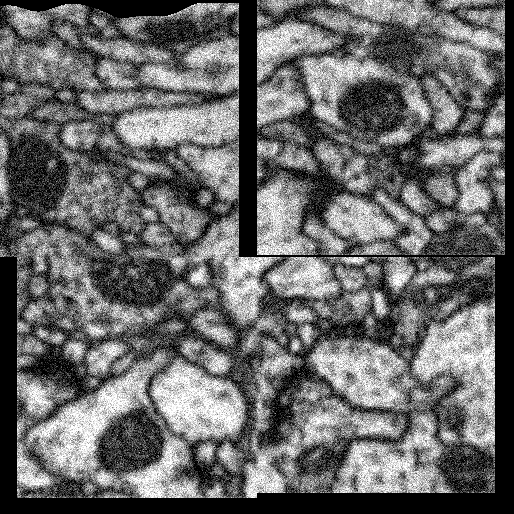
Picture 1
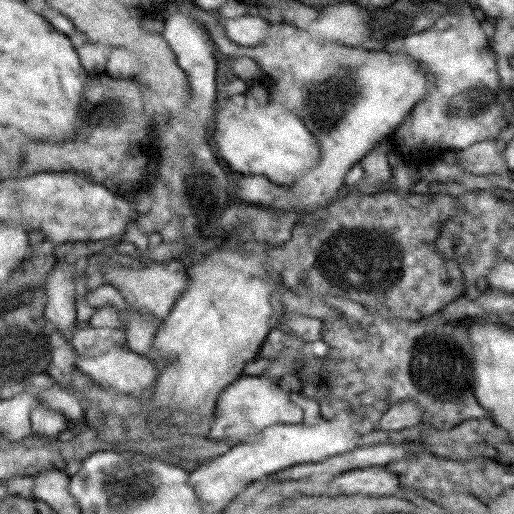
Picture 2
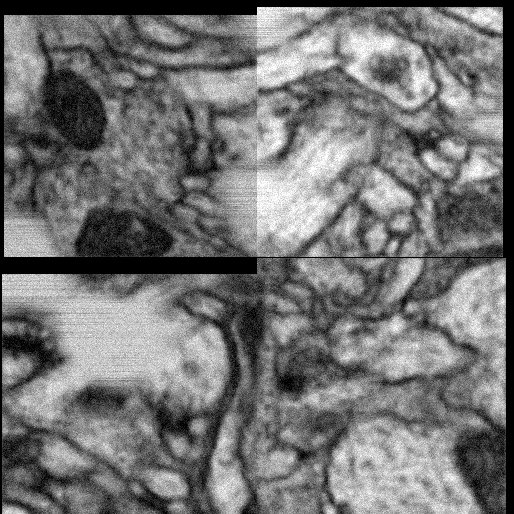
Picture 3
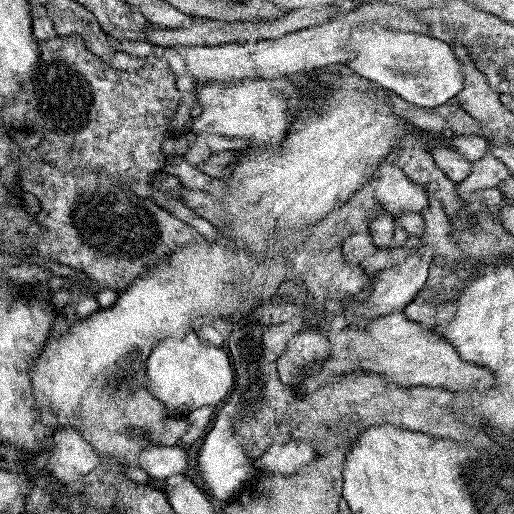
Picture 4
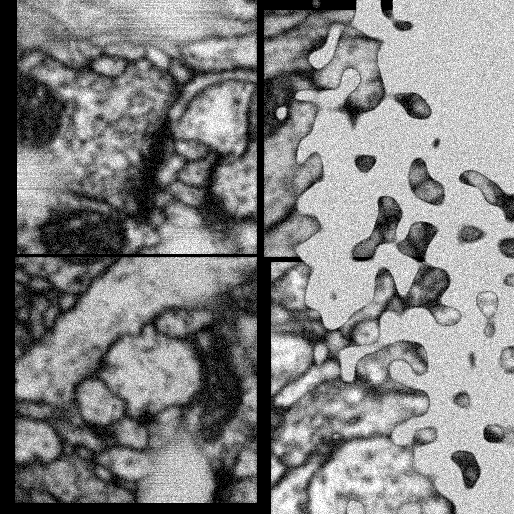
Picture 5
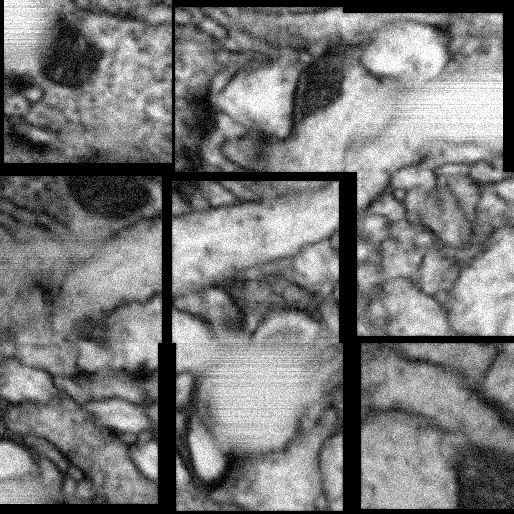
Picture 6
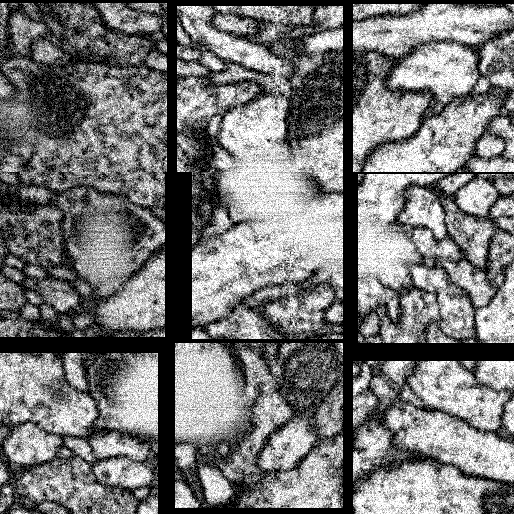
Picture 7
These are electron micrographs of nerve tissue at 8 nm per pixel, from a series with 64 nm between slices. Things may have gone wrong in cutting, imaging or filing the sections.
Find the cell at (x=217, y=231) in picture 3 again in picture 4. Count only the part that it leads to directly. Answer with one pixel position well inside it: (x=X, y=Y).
(x=209, y=207)

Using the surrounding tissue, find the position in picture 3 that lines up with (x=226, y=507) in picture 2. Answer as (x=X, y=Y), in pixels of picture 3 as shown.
(x=308, y=26)

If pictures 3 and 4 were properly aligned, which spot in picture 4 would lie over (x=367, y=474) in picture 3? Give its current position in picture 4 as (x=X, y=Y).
(x=379, y=484)

